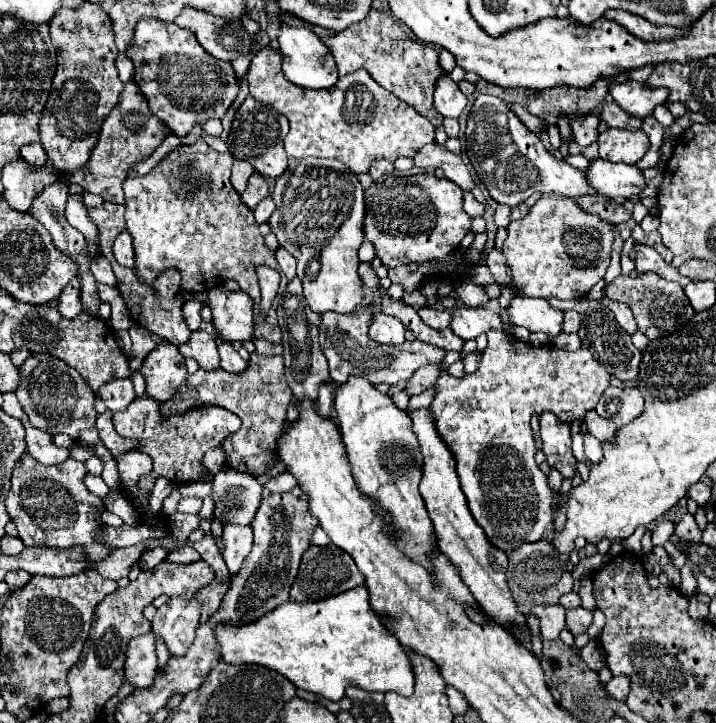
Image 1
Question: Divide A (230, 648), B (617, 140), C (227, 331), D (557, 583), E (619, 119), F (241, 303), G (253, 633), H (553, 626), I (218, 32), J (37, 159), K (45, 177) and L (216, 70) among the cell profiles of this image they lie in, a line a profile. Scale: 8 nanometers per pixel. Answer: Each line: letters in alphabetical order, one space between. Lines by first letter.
A G
B
C F
D
E
H
I
J
K
L

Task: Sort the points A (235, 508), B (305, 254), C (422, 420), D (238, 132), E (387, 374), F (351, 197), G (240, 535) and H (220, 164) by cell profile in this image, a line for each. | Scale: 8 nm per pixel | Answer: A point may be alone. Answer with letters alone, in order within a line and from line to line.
A
B F
C
D
E
G
H

